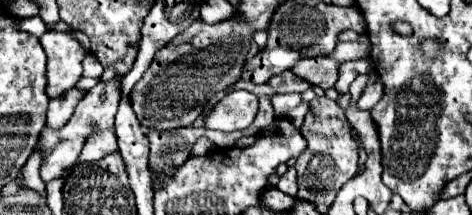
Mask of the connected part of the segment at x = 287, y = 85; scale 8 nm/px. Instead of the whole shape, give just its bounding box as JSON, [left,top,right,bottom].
[268,72,312,94]

